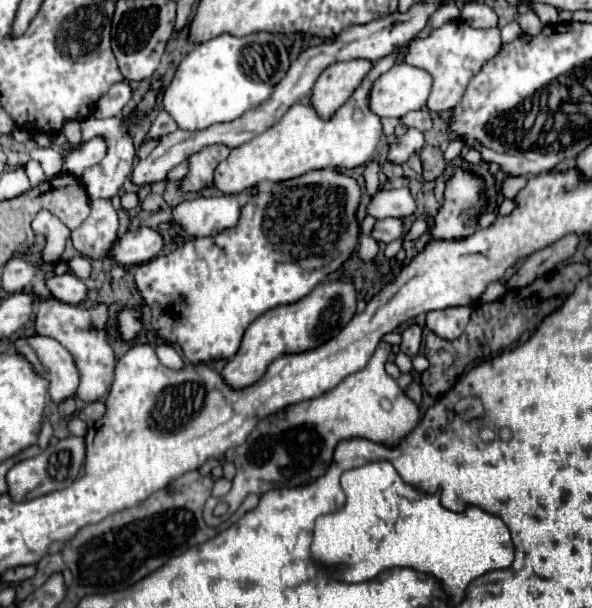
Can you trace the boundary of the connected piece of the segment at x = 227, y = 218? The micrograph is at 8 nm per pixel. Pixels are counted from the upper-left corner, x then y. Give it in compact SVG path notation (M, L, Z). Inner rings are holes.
M198 197L182 201L172 209L172 219L192 237L210 237L234 227L240 219L236 197Z

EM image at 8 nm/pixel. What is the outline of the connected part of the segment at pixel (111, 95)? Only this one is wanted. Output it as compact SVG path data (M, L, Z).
M128 81L114 85L94 107L92 115L96 119L108 119L108 117L120 117L124 105L132 99L132 87Z

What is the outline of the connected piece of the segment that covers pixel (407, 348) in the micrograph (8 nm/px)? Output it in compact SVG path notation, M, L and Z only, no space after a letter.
M414 323L402 331L402 343L400 343L402 353L414 357L420 351L420 343L422 343L422 327L418 323Z

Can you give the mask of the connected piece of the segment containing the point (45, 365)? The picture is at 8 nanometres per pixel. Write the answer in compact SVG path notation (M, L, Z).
M32 335L16 341L16 351L24 355L40 375L50 381L50 397L54 403L62 403L76 395L80 375L72 355L50 337Z

